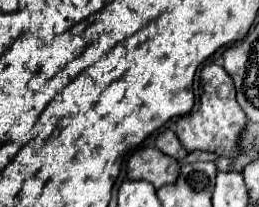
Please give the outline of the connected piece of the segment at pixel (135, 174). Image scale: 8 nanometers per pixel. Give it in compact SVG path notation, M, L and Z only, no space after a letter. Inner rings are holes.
M139 147L127 159L127 177L153 183L155 189L169 185L179 175L179 163L157 147Z

